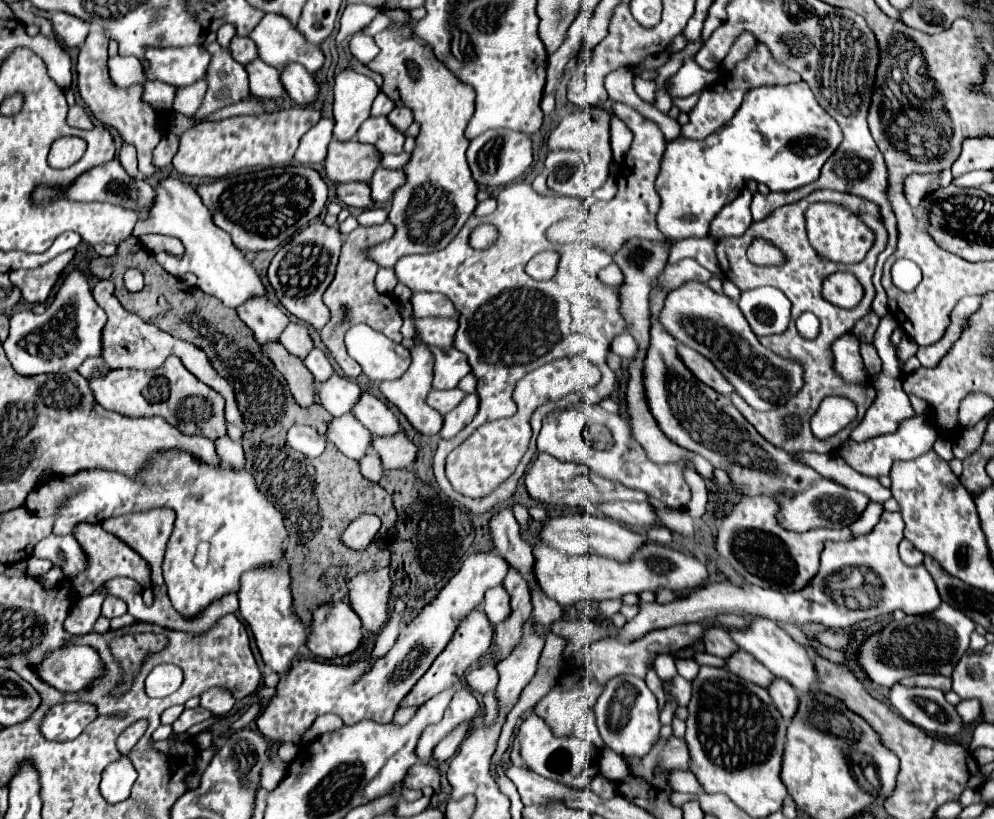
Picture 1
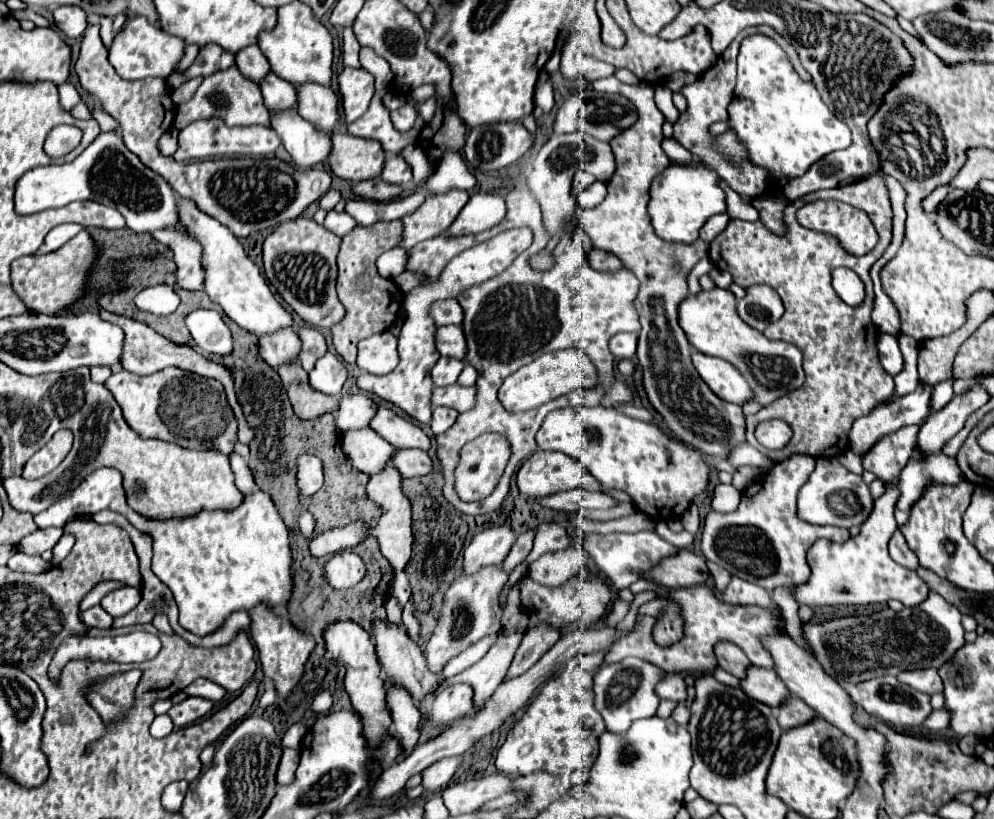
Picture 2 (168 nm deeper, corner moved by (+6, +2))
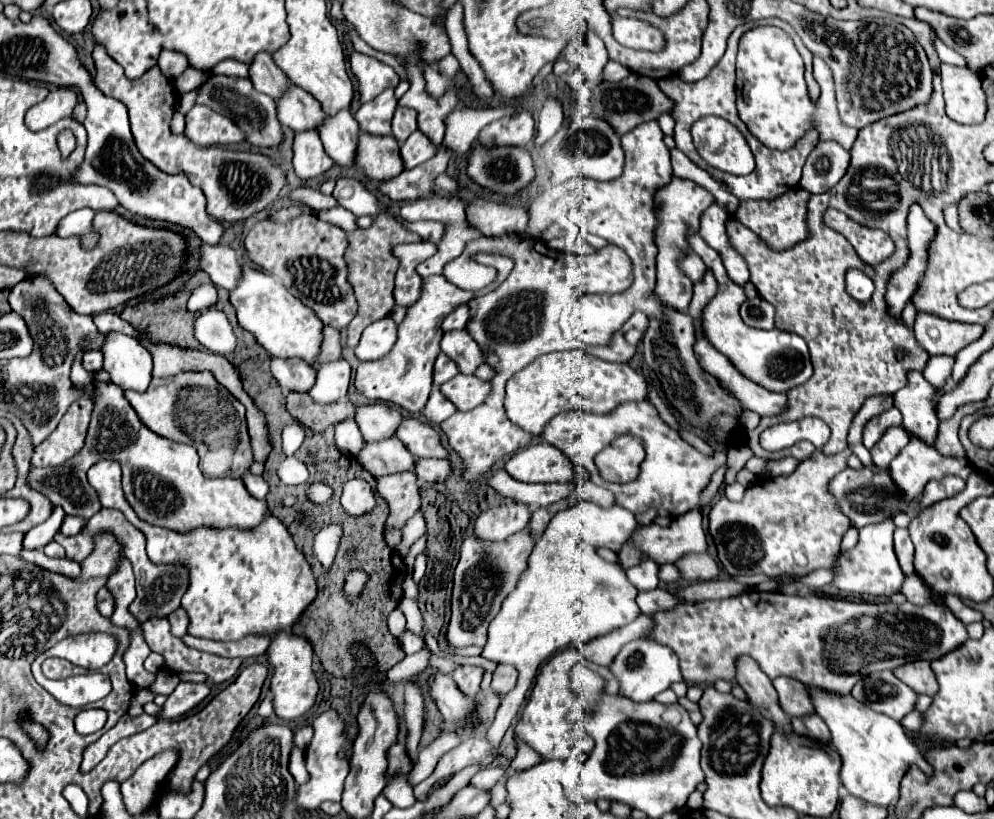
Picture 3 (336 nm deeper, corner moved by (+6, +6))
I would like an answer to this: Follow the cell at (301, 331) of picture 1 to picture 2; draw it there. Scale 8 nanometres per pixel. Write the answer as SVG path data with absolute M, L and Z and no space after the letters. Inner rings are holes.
M302 326L302 328L298 328L298 336L300 336L300 340L302 340L302 350L300 350L300 354L298 354L298 360L300 360L300 364L304 366L304 370L310 372L312 366L316 364L316 360L326 354L326 340L324 340L324 336L322 336L316 328L312 328L312 326Z

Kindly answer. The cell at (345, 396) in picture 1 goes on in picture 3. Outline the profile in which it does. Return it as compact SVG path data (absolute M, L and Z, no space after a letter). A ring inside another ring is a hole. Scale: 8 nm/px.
M368 404L356 408L354 420L366 442L380 442L396 436L402 414L388 404Z

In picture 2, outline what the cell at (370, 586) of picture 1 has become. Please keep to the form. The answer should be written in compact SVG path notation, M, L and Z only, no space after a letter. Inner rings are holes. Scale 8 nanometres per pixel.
M378 618L376 622L372 622L372 636L374 636L374 646L376 646L378 662L382 664L382 670L386 672L386 678L392 680L394 684L404 686L412 694L412 698L416 702L424 700L438 686L440 676L428 672L426 660L422 656L420 646L416 644L416 640L412 640L408 636L408 632L406 632L406 628L402 624L390 622L388 618L384 618L384 620Z

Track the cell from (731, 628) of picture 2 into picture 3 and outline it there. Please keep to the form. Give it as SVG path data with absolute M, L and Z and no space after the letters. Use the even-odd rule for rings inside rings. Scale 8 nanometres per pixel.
M744 592L740 596L726 598L724 600L704 600L702 604L679 604L670 611L660 611L652 615L654 618L654 630L648 638L670 646L678 658L680 658L680 670L686 680L686 684L696 686L710 686L716 680L726 680L732 686L738 686L736 682L736 660L740 656L750 656L758 662L762 672L774 680L778 676L790 676L806 686L846 696L854 688L854 684L878 670L894 670L896 666L902 666L906 662L914 660L934 660L948 652L952 652L956 646L962 646L968 638L966 626L940 602L934 600L928 606L916 606L910 602L894 604L856 604L848 600L836 600L826 596L788 596L782 592Z

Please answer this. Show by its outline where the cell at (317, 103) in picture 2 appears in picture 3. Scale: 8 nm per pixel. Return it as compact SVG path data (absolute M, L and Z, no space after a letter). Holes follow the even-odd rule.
M342 110L340 114L326 118L318 132L324 142L326 154L338 166L344 166L344 168L356 166L356 148L358 148L360 126L348 110Z

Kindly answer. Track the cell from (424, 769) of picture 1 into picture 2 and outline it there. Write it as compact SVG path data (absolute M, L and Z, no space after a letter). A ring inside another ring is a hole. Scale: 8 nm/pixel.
M456 756L456 758L444 758L444 760L428 766L422 772L422 786L426 790L442 790L444 786L448 786L448 782L454 776L460 762L462 762L462 758Z

